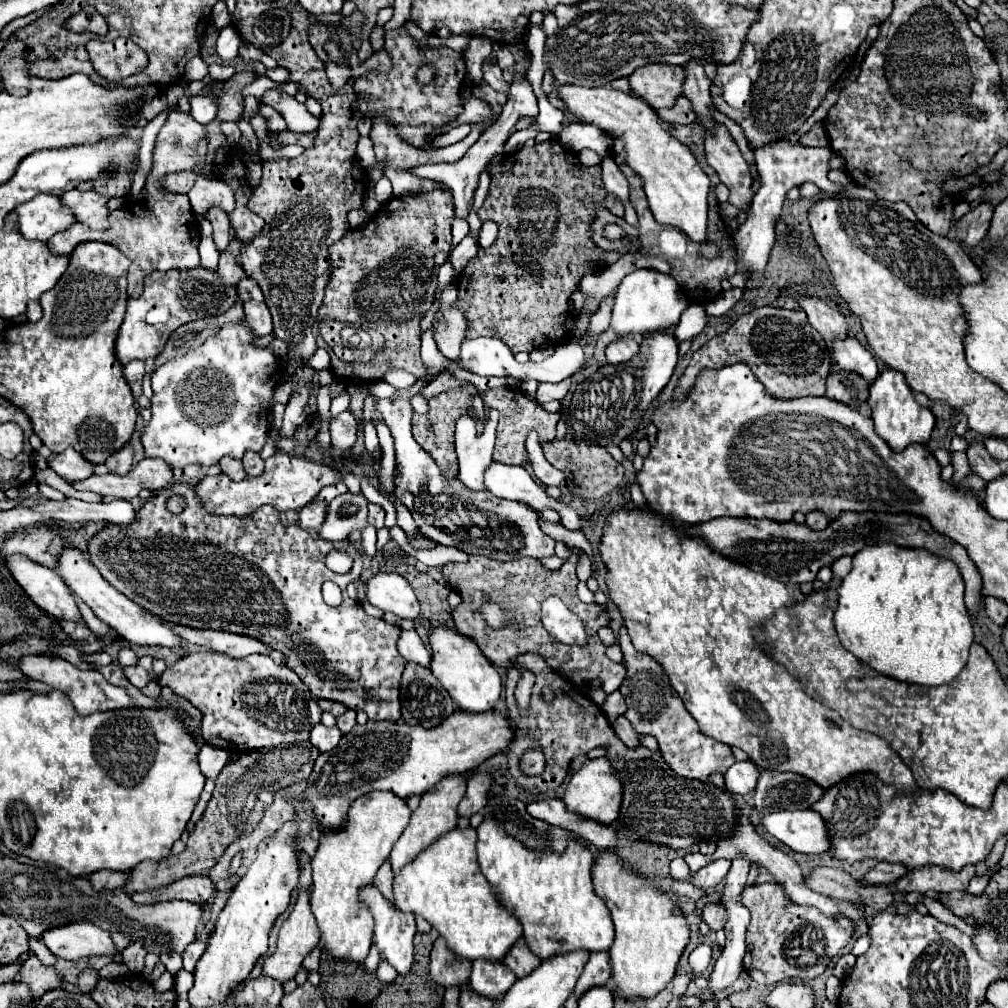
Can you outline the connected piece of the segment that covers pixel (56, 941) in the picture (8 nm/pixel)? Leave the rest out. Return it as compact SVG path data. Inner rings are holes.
M74 922L68 926L52 928L42 936L52 954L64 960L92 958L92 956L116 956L120 954L110 932L98 928L92 922Z

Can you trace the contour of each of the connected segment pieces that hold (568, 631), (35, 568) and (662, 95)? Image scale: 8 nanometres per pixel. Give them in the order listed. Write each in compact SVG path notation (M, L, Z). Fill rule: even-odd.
M548 596L542 602L542 624L562 644L588 644L582 620L572 610L568 610L560 596Z
M20 554L10 556L8 568L14 574L16 582L32 598L32 602L46 610L50 616L70 622L82 620L76 596L70 592L60 574L46 566L38 566L36 562L22 558Z
M646 64L630 74L630 88L636 96L646 100L654 110L670 108L674 98L682 94L684 72L682 66Z

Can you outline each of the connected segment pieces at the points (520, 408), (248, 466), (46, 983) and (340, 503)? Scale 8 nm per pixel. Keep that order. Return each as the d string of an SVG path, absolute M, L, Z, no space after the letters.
M506 386L500 388L490 388L490 398L492 406L498 408L500 412L500 424L498 424L498 436L496 436L496 448L494 448L494 460L502 464L516 464L516 466L526 466L526 448L524 442L532 430L538 432L540 444L550 442L556 436L556 424L560 420L558 412L546 412L538 402L532 402L524 392L512 390Z
M246 452L242 458L242 464L244 464L244 470L248 476L258 476L262 472L264 460L256 452Z
M30 956L30 958L20 966L18 982L26 984L26 986L30 988L32 998L38 1000L46 990L58 988L60 982L62 982L62 978L60 978L60 974L58 974L54 968L42 966L36 956Z
M340 494L328 504L328 514L318 528L318 536L328 542L342 542L352 530L366 528L366 498L362 494Z

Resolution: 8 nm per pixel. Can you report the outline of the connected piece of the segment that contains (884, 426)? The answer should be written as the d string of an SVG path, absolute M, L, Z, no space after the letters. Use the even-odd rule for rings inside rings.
M892 368L884 370L874 384L870 386L870 398L868 404L872 408L872 420L874 420L874 430L878 436L884 438L884 442L894 450L902 452L910 444L926 444L930 440L932 428L934 428L934 414L928 408L922 408L914 396L910 386L906 384L904 376Z

